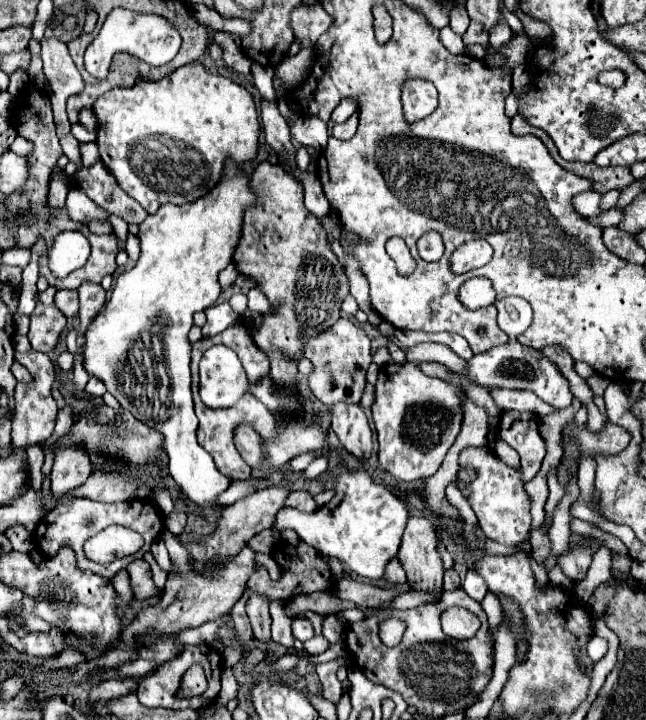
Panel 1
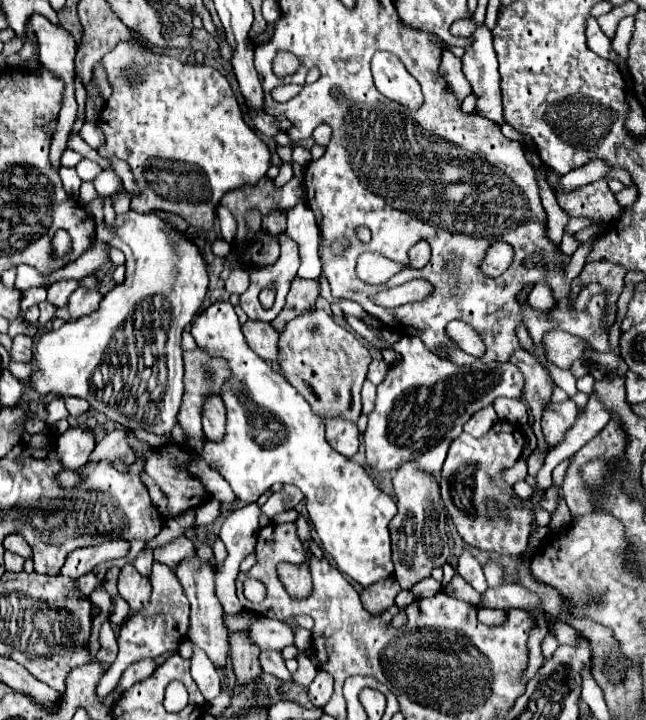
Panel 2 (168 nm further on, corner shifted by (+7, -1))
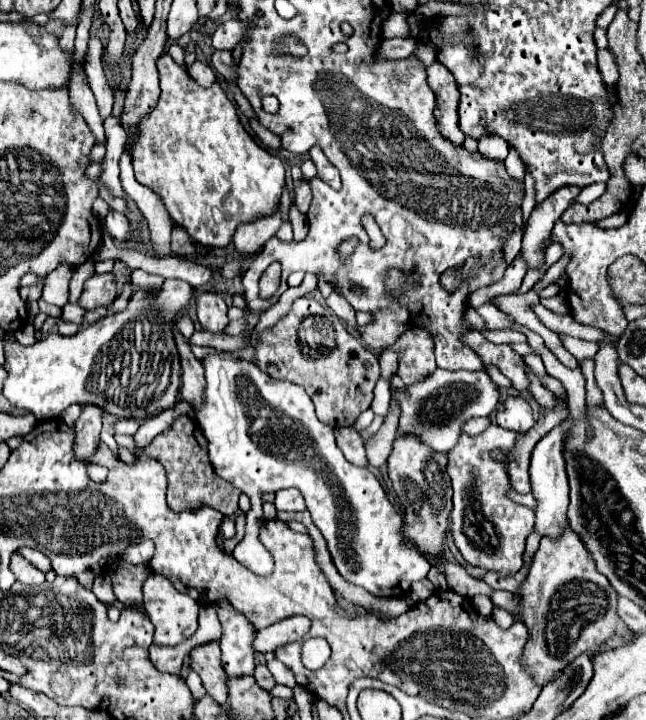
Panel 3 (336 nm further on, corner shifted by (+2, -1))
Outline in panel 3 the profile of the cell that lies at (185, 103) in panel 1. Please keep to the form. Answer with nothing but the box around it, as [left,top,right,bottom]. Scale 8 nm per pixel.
[128,53,284,247]

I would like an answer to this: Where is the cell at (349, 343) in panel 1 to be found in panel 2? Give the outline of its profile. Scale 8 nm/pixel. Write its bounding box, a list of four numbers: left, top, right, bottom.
[279,311,371,421]

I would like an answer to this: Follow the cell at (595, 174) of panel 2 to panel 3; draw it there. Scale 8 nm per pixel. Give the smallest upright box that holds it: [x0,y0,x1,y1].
[520,185,582,269]

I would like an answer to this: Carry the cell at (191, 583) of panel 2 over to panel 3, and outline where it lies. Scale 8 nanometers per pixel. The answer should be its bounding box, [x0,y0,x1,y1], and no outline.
[190,641,228,703]

